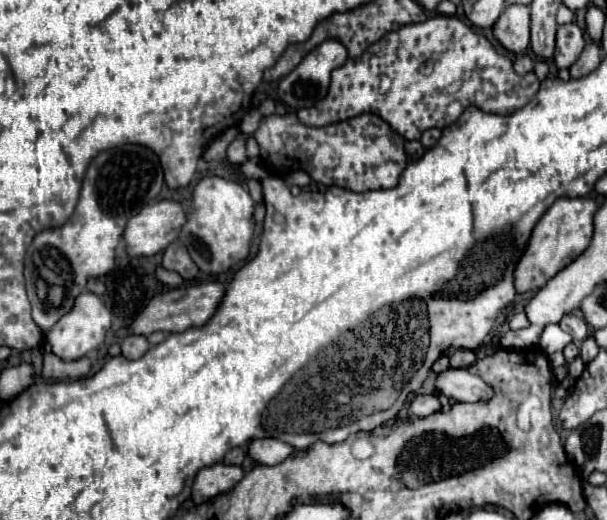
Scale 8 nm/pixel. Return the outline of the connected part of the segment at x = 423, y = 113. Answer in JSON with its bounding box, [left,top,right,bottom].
[297,16,539,140]

